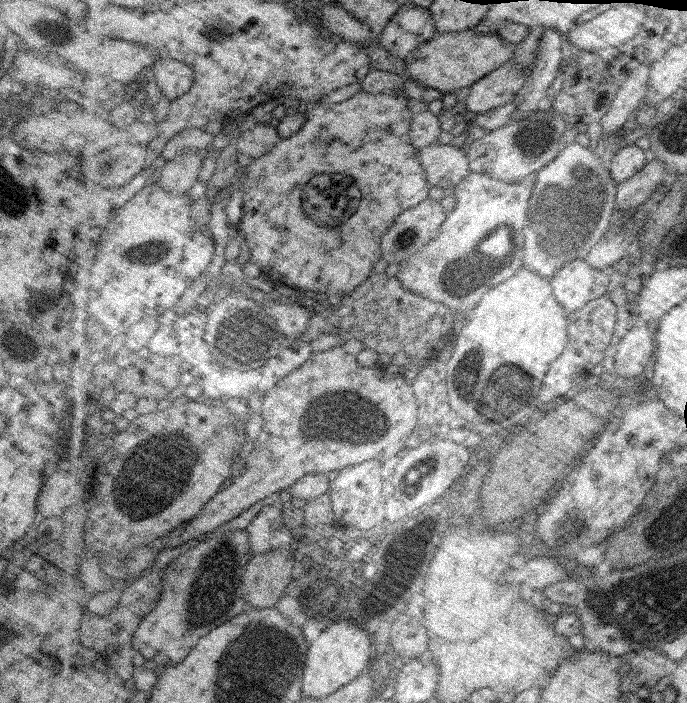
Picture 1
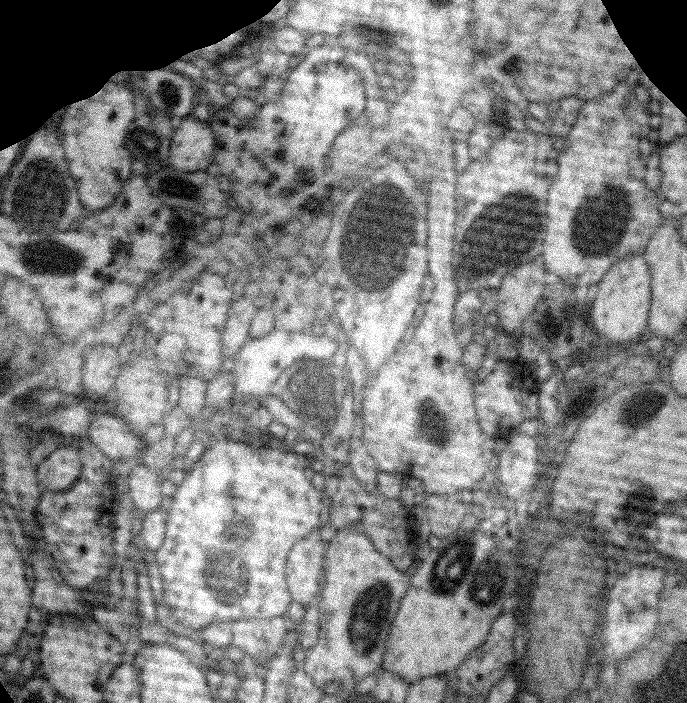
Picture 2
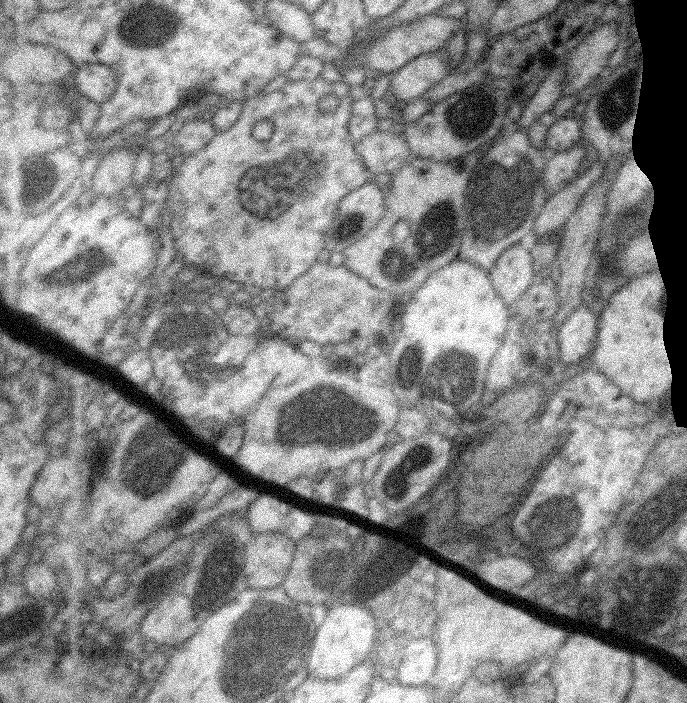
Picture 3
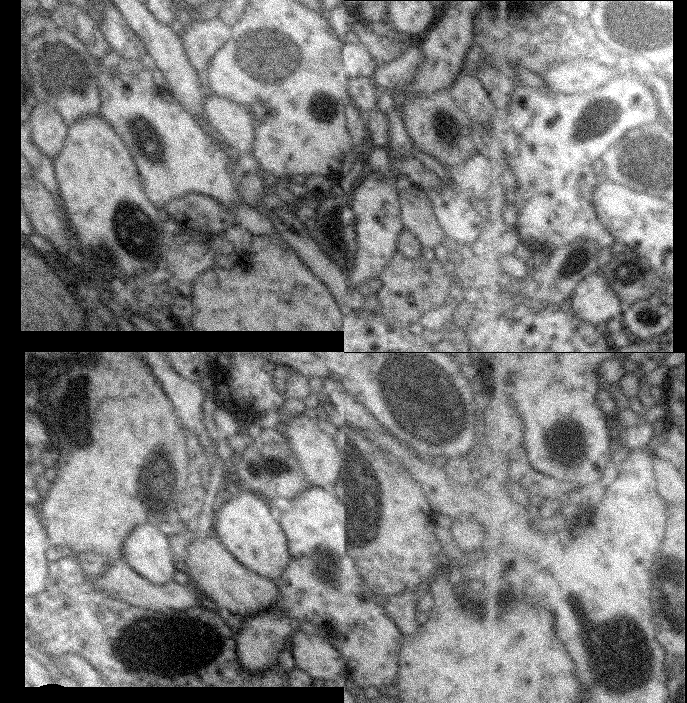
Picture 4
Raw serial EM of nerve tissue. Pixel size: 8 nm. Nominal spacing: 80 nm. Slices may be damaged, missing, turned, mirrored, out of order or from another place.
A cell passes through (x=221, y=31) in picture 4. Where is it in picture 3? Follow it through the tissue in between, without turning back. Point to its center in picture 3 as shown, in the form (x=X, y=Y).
(x=388, y=152)

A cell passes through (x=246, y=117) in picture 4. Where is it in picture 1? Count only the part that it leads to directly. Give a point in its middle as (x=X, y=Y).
(x=414, y=229)

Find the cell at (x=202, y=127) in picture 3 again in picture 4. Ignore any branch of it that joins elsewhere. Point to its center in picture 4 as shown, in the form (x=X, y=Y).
(x=350, y=60)

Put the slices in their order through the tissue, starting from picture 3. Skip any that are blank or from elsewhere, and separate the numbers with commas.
3, 1, 2, 4

